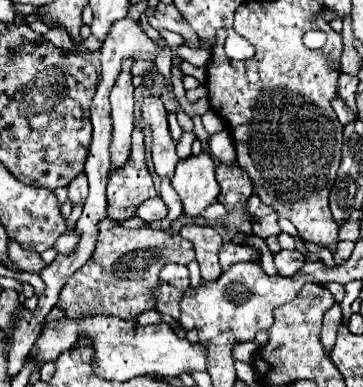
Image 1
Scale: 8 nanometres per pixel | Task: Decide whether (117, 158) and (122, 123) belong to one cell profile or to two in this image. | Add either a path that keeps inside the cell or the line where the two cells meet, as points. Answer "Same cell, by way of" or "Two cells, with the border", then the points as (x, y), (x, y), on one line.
Same cell, by way of (120, 141)

